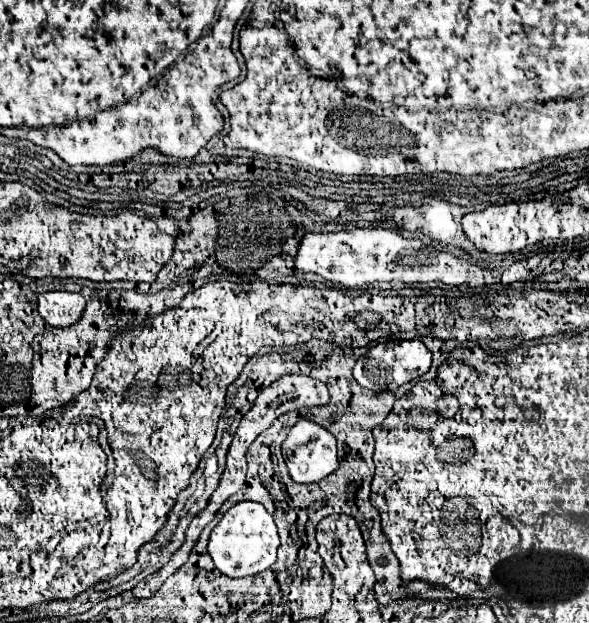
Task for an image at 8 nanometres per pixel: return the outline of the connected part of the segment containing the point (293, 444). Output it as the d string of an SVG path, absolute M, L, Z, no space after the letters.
M301 418L289 430L287 438L281 444L283 458L285 458L285 464L289 468L289 476L293 478L293 482L313 484L313 482L319 482L319 480L327 478L329 474L333 474L339 468L339 458L337 458L337 446L335 444L337 444L337 440L327 428L319 426L313 420Z

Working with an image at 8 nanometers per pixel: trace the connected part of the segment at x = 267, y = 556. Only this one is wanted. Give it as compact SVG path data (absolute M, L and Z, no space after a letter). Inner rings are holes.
M239 502L231 506L211 532L209 540L209 554L215 562L215 568L229 578L255 576L267 570L277 558L277 548L279 548L277 526L273 522L273 516L259 502Z

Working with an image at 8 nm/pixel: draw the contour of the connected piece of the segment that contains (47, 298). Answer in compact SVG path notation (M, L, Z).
M67 291L45 292L37 298L37 310L51 326L71 326L81 318L85 309L84 297Z

